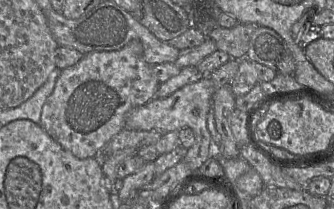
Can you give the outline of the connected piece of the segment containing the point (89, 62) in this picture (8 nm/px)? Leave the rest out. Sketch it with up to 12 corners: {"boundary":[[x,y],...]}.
{"boundary":[[140,41],[61,70],[39,125],[95,158],[159,86]]}

